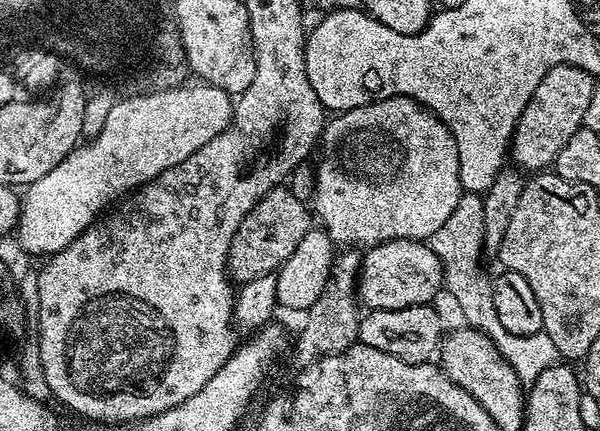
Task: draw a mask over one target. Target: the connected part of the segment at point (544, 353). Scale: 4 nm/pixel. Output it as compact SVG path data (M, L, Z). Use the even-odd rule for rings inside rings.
M463 193L462 199L456 204L456 212L436 228L436 232L428 240L432 252L442 259L442 274L445 285L450 286L454 298L458 301L460 309L466 313L466 318L471 327L482 331L494 342L496 349L501 352L502 357L512 369L518 374L518 379L523 384L529 384L537 380L544 368L555 365L558 353L543 332L534 334L530 338L521 338L510 334L504 328L504 324L498 322L494 311L494 284L491 275L482 271L482 258L484 251L482 241L484 240L484 204L481 194Z

